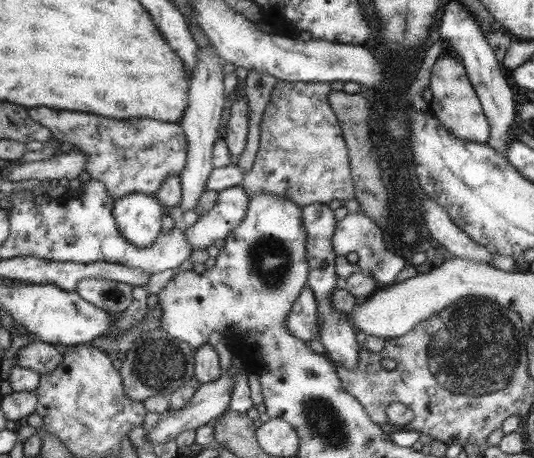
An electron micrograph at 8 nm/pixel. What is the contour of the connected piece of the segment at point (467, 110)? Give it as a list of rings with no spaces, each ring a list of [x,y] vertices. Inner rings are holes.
[[[446,51],[446,55],[438,57],[433,63],[428,88],[431,90],[432,97],[427,103],[427,108],[446,129],[453,133],[453,136],[460,137],[461,140],[473,141],[475,144],[488,142],[491,125],[484,115],[479,97],[468,79],[464,65],[451,53]]]

